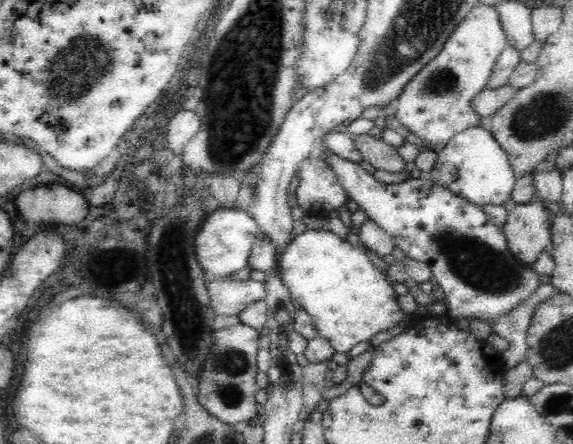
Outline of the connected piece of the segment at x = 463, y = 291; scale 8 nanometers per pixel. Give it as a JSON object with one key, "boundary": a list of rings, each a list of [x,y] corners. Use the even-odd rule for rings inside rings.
{"boundary":[[[324,148],[324,160],[348,193],[353,207],[363,210],[369,219],[392,236],[394,245],[402,249],[407,257],[429,264],[433,277],[445,293],[446,315],[453,321],[468,317],[469,321],[481,319],[490,325],[500,315],[525,301],[541,285],[541,275],[531,265],[525,265],[514,258],[504,233],[488,219],[482,206],[455,195],[444,184],[435,184],[425,175],[420,178],[409,177],[399,183],[383,183],[361,168],[359,163],[338,156],[327,148]]]}

